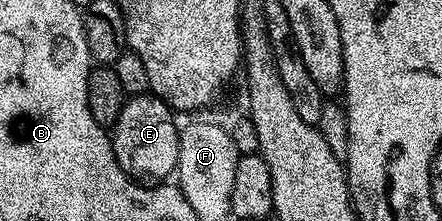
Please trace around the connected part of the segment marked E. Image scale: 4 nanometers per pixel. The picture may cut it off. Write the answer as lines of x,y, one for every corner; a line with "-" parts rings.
150,92
131,95
124,100
121,115
117,115
117,123
110,130
109,136
113,151
117,155
117,163
121,163
121,167
130,177
133,179
152,177
150,179
152,182
159,183
164,179
170,178
176,172
180,126
175,125
174,116
176,117
176,114
171,106
165,104
162,99
152,95

